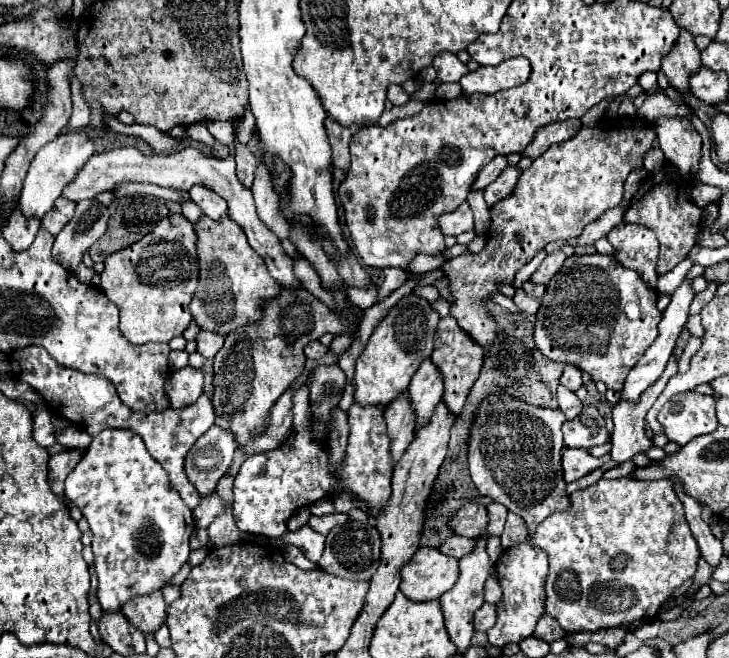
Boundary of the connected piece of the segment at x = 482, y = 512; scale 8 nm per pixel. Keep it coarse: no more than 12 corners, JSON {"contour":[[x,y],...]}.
{"contour":[[468,501],[458,509],[452,529],[464,537],[488,535],[488,511]]}

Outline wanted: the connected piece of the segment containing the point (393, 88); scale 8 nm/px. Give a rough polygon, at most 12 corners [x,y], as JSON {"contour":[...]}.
{"contour":[[400,85],[388,87],[388,101],[392,105],[408,103],[408,95]]}

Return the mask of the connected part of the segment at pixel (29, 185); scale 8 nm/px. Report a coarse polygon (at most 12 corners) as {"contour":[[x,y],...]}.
{"contour":[[62,133],[30,163],[24,215],[44,217],[96,153],[82,133]]}

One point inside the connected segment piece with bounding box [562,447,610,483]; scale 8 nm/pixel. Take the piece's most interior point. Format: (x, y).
(576, 463)

